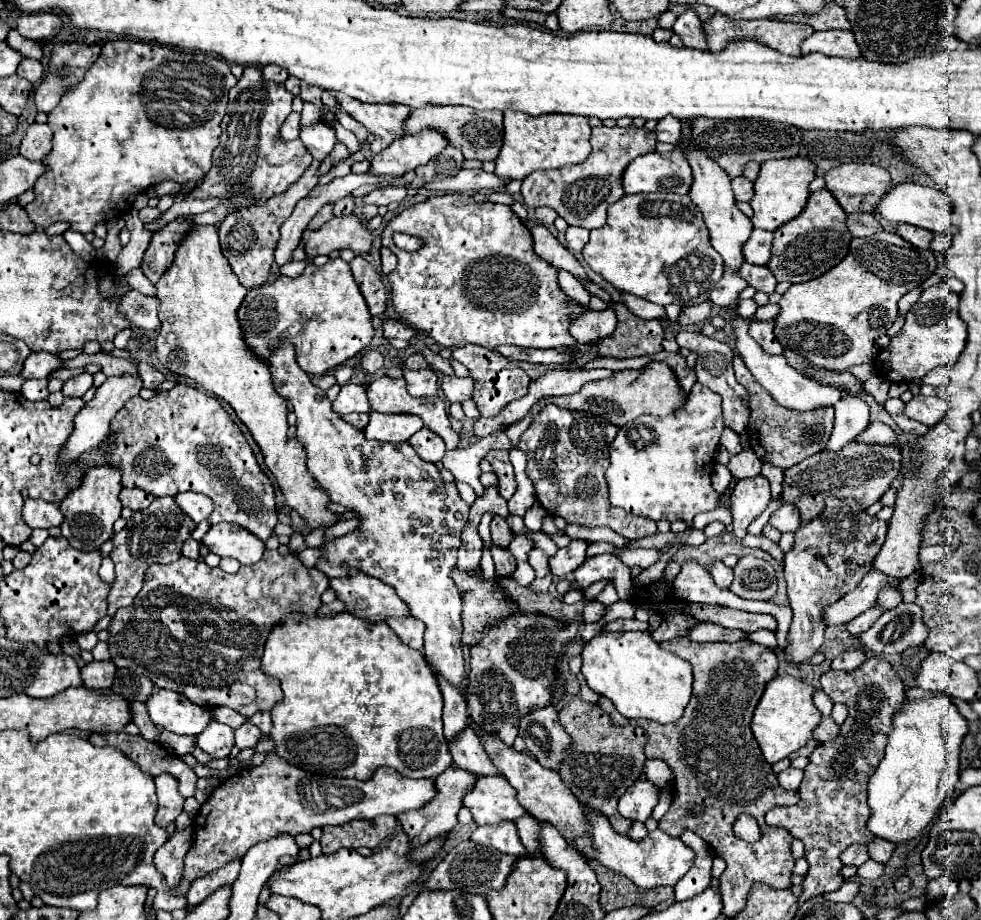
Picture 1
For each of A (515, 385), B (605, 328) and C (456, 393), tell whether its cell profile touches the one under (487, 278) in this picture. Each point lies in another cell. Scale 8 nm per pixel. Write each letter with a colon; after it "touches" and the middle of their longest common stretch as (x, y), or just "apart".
A: touches (475, 344)
B: touches (569, 324)
C: apart

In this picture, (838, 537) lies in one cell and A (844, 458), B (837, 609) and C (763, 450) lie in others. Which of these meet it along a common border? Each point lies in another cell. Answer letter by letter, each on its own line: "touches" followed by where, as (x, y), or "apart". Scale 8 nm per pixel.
A: touches (839, 498)
B: touches (843, 596)
C: apart

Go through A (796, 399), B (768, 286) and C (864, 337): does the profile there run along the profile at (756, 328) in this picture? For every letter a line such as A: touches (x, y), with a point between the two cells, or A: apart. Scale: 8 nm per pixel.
A: touches (759, 343)
B: apart
C: touches (775, 335)

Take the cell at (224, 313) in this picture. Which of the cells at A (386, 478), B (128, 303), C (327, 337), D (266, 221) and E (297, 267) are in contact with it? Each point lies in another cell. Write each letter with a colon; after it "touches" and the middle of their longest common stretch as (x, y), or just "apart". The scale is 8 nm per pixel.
A: touches (310, 472)
B: touches (158, 311)
C: touches (242, 333)
D: touches (227, 260)
E: apart

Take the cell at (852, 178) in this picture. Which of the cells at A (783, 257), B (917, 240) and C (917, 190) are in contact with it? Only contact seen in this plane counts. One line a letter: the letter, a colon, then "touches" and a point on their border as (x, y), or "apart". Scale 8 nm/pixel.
A: touches (836, 200)
B: apart
C: touches (881, 197)

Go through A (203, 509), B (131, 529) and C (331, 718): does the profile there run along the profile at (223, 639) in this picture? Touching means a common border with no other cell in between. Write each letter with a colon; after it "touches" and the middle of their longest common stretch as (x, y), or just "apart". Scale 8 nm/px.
A: apart
B: touches (142, 582)
C: touches (263, 649)

